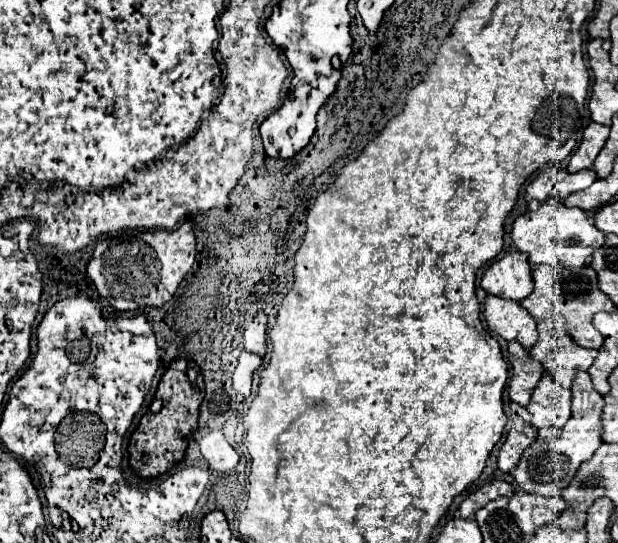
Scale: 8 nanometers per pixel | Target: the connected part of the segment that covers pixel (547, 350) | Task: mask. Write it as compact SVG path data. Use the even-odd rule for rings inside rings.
M554 316L538 322L538 342L530 350L530 356L538 360L562 388L570 388L576 370L588 370L598 350L580 348L572 336L568 336L566 320Z

